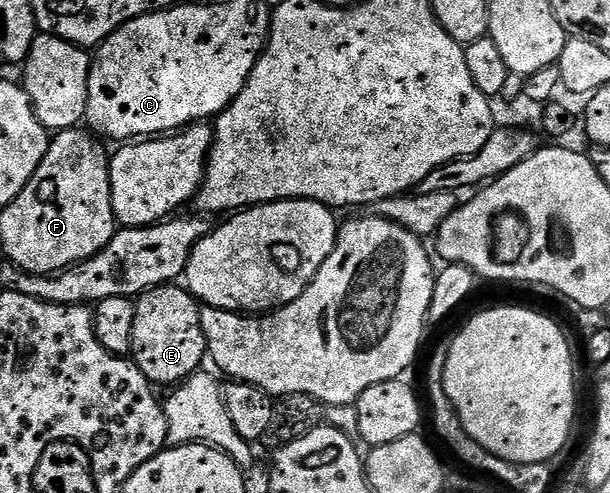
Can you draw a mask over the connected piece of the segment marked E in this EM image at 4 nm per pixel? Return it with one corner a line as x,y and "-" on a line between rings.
177,283
150,288
137,297
129,355
132,363
150,379
151,385
177,386
203,367
202,359
205,361
208,353
198,321
199,311
199,301

